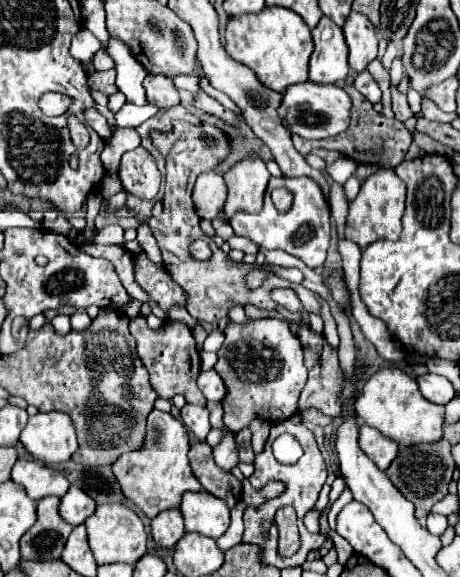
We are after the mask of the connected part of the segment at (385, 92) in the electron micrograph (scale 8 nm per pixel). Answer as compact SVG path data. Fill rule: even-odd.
M374 59L374 61L368 65L368 71L370 71L370 75L378 81L378 85L380 85L380 89L382 89L382 105L384 105L382 113L384 113L386 117L394 117L394 111L392 111L392 107L390 107L390 75L388 75L388 71L384 69L384 65L382 65L380 59Z

